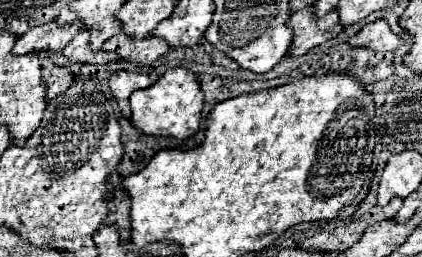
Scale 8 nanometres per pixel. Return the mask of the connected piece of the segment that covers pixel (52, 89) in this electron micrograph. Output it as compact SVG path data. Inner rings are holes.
M40 53L40 55L42 55L42 59L44 59L44 67L46 67L46 81L44 81L44 85L46 85L46 99L52 101L52 99L56 99L58 95L66 93L66 89L68 89L68 87L72 85L72 81L74 81L74 77L68 73L66 67L56 67L56 65L50 61L48 53Z

